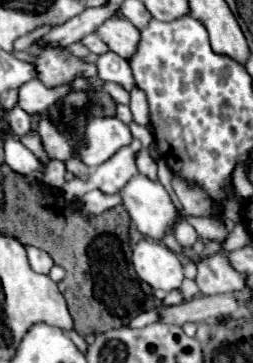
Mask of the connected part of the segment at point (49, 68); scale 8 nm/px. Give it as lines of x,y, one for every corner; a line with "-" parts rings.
37,44
31,46
31,52
35,54
35,68
39,74
39,80
45,86
57,86
61,82
69,82
75,74
83,72
93,80
91,90
99,90
101,80
97,78
95,64
85,64
75,56
69,56
65,50
55,48
39,48

